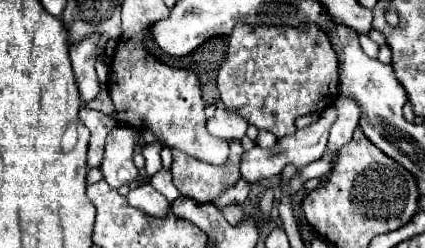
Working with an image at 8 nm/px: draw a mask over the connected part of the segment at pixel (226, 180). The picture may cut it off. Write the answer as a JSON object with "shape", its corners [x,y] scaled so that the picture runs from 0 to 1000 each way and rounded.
{"shape":[[[539,565],[539,597],[544,621],[525,669],[496,669],[421,605],[402,605],[407,742],[421,758],[421,774],[482,823],[506,806],[529,758],[548,750],[567,718],[562,637],[572,621],[572,589],[562,565]]]}

